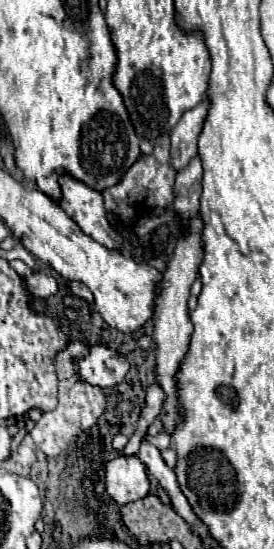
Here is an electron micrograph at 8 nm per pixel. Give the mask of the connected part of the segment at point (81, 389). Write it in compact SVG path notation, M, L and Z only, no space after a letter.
M72 342L66 350L58 352L54 356L56 364L56 376L58 376L58 406L54 412L42 414L42 418L36 422L34 430L30 432L34 444L46 454L46 456L58 456L62 450L68 448L72 440L76 440L84 430L92 428L98 420L98 416L104 412L106 406L106 394L90 384L84 384L76 376L76 364L72 362L74 356L84 356L88 352L88 346L82 342Z

